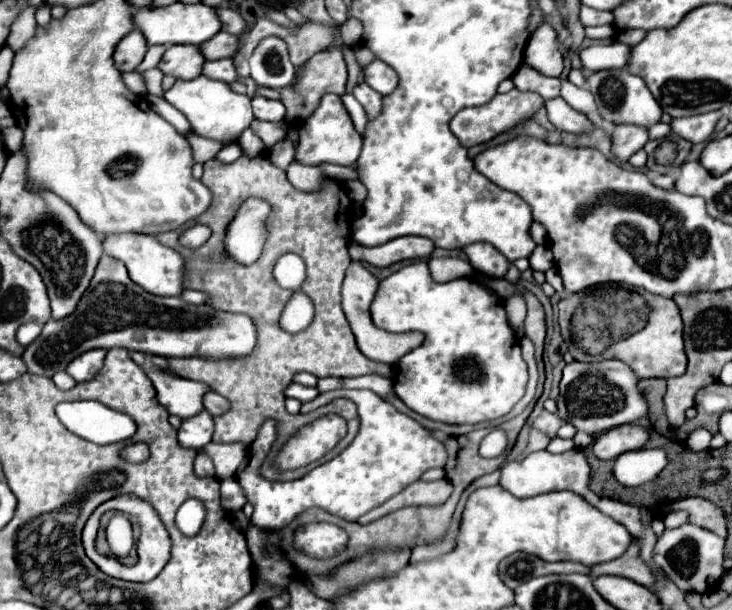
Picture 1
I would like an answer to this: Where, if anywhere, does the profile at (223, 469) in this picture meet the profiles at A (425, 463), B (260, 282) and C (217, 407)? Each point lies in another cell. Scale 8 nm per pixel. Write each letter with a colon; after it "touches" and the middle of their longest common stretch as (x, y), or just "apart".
A: touches (242, 460)
B: touches (230, 443)
C: apart

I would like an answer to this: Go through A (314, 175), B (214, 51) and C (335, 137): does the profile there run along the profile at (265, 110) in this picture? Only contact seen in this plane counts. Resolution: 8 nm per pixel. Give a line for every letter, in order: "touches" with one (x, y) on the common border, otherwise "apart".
A: apart
B: apart
C: apart

